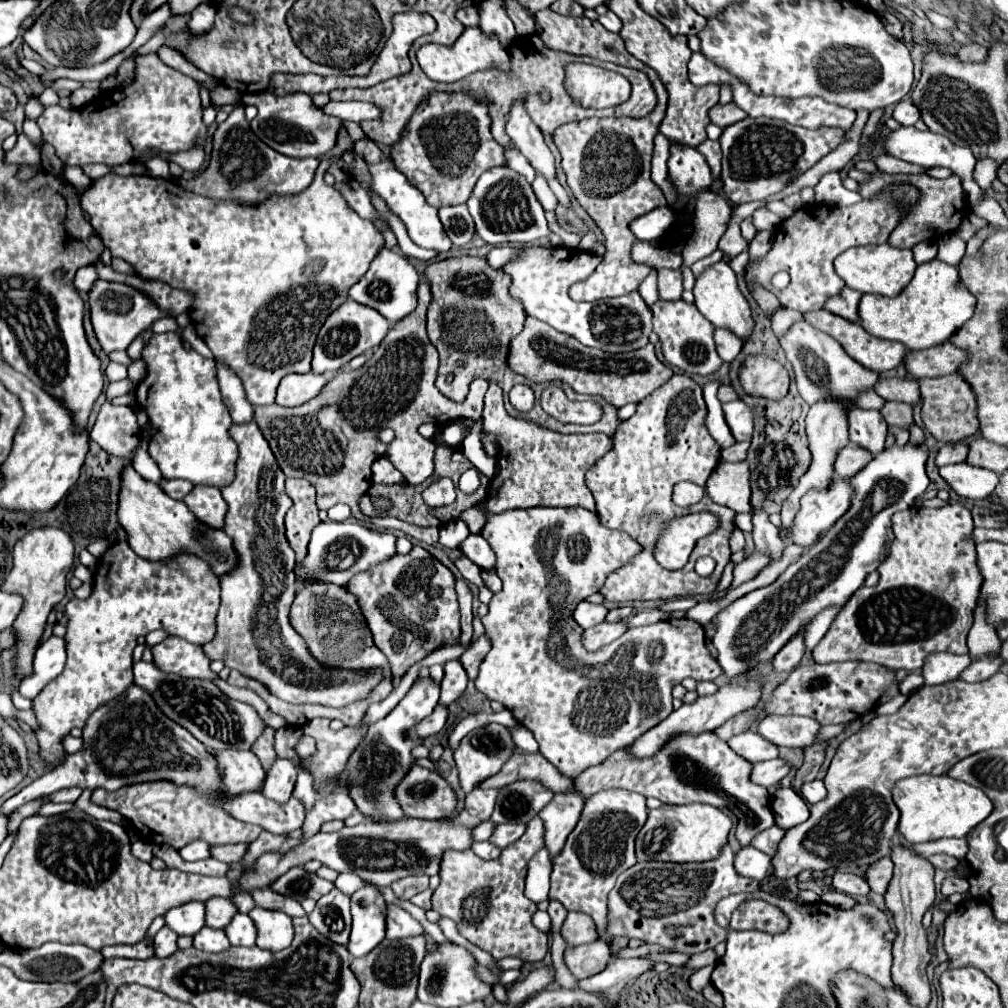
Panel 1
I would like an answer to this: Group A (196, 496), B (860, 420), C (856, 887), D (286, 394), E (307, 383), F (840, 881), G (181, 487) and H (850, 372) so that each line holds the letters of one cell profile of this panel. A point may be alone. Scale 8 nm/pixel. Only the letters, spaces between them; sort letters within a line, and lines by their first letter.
A
B
C F
D E
G
H

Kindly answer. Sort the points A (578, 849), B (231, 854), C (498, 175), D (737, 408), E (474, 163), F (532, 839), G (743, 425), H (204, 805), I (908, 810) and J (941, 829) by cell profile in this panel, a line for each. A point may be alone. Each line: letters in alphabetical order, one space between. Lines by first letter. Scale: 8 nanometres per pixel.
A
B
C
D G
E
F
H
I J

